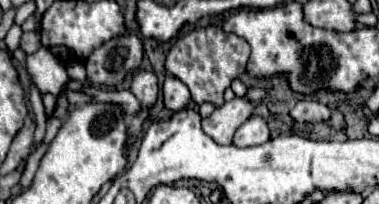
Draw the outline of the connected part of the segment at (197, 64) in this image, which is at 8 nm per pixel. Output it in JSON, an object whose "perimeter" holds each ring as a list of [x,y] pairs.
{"perimeter":[[[221,28],[221,38],[211,36],[209,32],[199,34],[199,32],[187,32],[185,36],[177,38],[175,44],[171,46],[167,60],[165,60],[165,70],[167,74],[179,78],[191,92],[191,100],[201,106],[203,102],[211,102],[213,106],[223,106],[223,92],[225,88],[237,78],[241,72],[245,72],[247,60],[249,60],[249,44],[247,40],[239,38],[237,34],[229,34]]]}

